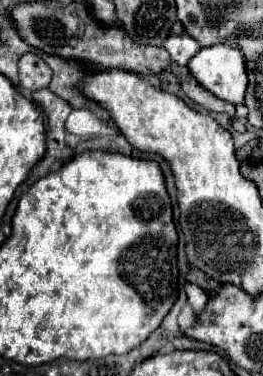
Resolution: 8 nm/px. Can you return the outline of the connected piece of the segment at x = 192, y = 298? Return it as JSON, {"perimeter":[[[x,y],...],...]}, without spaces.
{"perimeter":[[[185,283],[185,293],[187,293],[187,303],[195,311],[195,315],[201,313],[207,305],[207,293],[201,287],[193,285],[193,283]]]}

